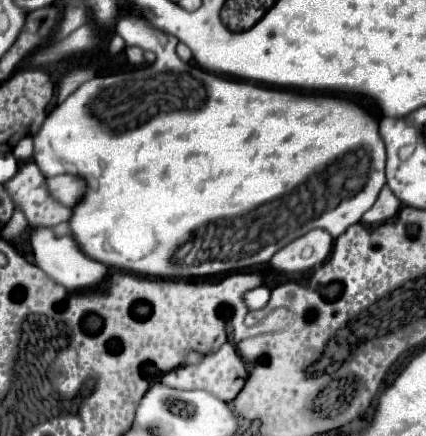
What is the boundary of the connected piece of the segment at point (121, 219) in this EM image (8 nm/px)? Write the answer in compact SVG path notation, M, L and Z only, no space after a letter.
M153 28L153 52L157 58L151 66L91 78L63 104L55 106L33 136L33 160L45 177L70 174L87 182L87 190L71 208L69 218L71 236L83 254L113 270L153 278L195 278L265 264L275 252L237 254L235 262L229 262L231 254L225 254L207 266L181 266L171 260L175 250L185 244L197 228L247 215L257 206L291 192L313 172L323 170L343 154L349 154L347 192L351 190L353 198L341 200L335 210L325 212L321 216L323 222L317 226L299 226L293 240L313 228L323 228L337 238L361 220L385 184L385 146L381 136L377 136L377 120L373 116L343 98L269 90L251 82L215 76L195 64L179 60L175 46L175 36Z

